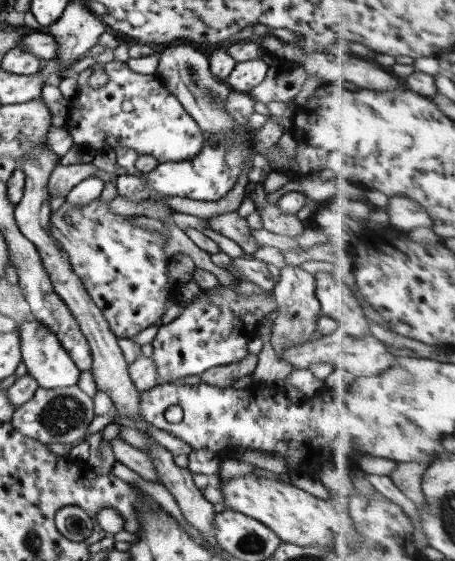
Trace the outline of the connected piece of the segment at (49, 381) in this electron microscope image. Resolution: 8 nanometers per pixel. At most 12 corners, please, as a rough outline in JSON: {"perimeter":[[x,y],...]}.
{"perimeter":[[37,319],[20,323],[22,371],[41,388],[77,385],[81,371]]}

